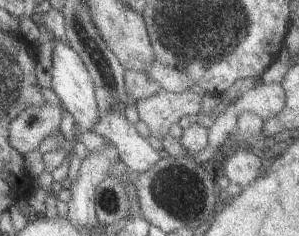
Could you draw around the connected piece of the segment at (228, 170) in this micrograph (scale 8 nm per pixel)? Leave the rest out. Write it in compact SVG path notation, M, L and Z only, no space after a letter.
M239 148L230 153L230 155L223 156L222 171L232 184L240 186L240 188L247 187L256 177L259 177L264 171L262 166L262 159L248 151L248 149Z

